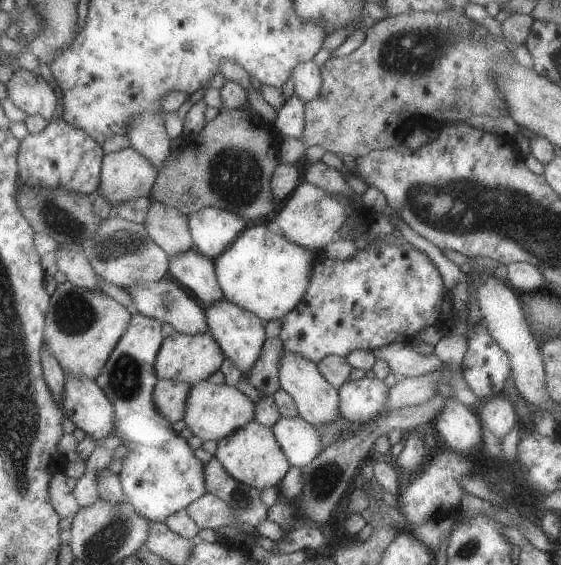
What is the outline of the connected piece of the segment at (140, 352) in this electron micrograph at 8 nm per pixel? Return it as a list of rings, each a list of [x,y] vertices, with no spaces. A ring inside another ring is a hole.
[[[134,311],[133,324],[115,347],[105,371],[98,382],[109,393],[118,414],[118,428],[114,435],[124,438],[129,449],[121,472],[127,496],[136,510],[152,523],[167,522],[176,512],[188,508],[206,493],[206,465],[194,452],[192,444],[180,436],[174,422],[166,418],[154,402],[159,383],[156,363],[165,346],[164,322]]]

